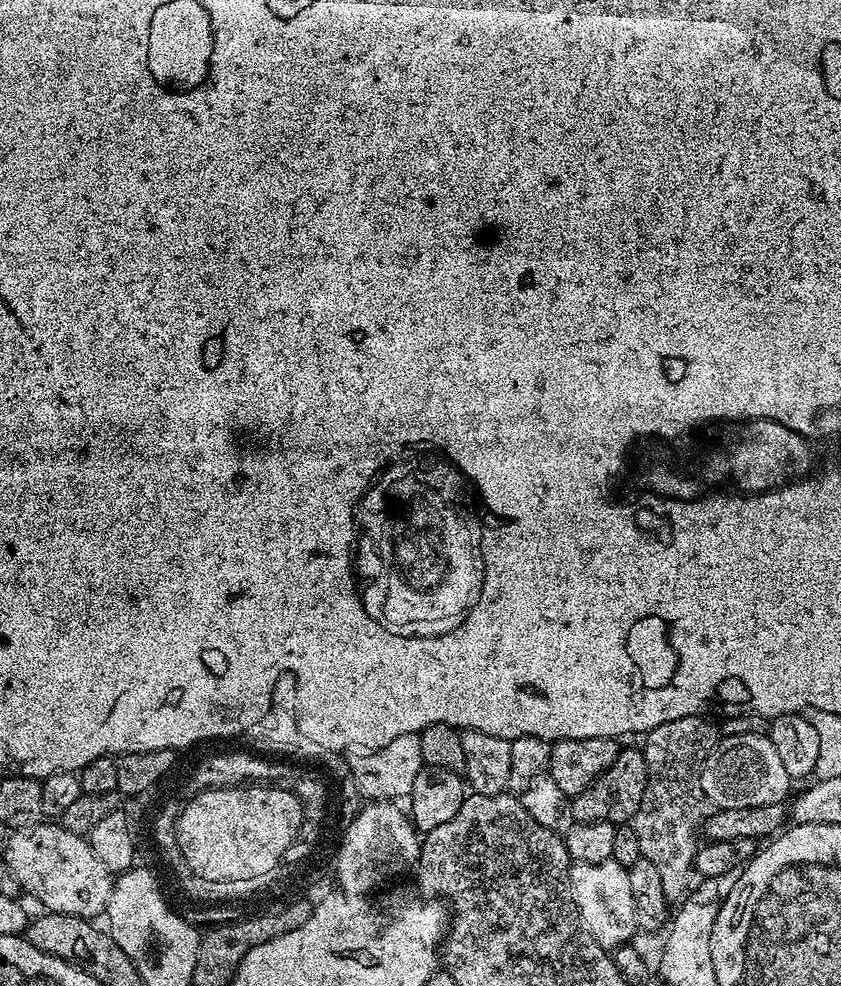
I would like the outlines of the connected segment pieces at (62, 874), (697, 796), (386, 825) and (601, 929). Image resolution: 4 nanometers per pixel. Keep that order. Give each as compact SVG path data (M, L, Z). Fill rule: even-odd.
M41 822L29 828L9 831L7 835L2 858L21 889L29 892L41 904L41 909L85 918L96 918L99 912L101 915L107 909L114 876L106 870L106 866L102 866L102 862L98 862L85 837L66 830L59 822Z
M686 715L661 726L645 735L642 751L647 764L647 784L642 794L638 813L630 821L641 847L641 859L653 863L661 878L662 892L670 904L683 901L689 891L698 839L698 827L705 805L701 788L701 766L706 757L719 744L717 725L705 715Z
M387 800L368 802L355 813L343 829L335 851L335 883L347 896L368 896L376 880L396 876L404 867L420 859L421 837L412 827L411 819L395 803Z
M612 859L597 864L573 863L568 869L568 894L572 905L580 912L584 929L598 942L598 946L619 950L633 942L632 935L638 932L634 894L630 894L630 874Z

